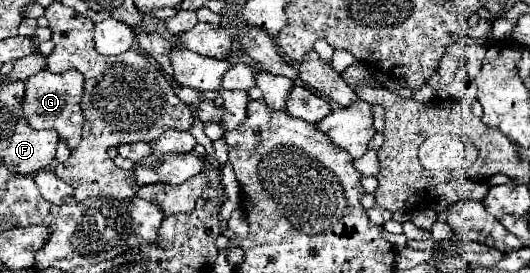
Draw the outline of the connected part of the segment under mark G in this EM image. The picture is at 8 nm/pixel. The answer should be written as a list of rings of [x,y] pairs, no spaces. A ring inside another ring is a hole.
[[[40,71],[38,75],[26,81],[26,101],[24,101],[24,115],[32,129],[54,129],[58,131],[60,139],[68,141],[68,147],[74,149],[80,143],[82,133],[82,73],[66,71],[66,73],[50,73]]]

